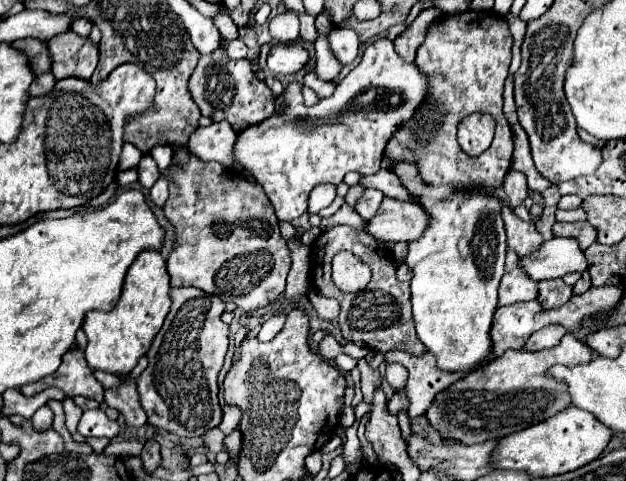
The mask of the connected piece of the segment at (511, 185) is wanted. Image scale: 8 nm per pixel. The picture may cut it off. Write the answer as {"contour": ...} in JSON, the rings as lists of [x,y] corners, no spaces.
{"contour":[[[510,168],[510,172],[506,174],[504,178],[504,184],[502,184],[506,196],[510,198],[510,206],[518,206],[526,196],[528,196],[528,182],[526,182],[526,176],[524,172],[520,170],[514,170]]]}

